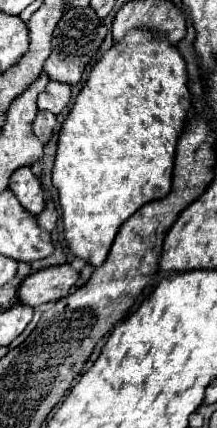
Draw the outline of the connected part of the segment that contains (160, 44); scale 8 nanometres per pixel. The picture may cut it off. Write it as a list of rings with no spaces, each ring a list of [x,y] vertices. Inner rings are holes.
[[[130,30],[122,42],[114,44],[94,64],[72,110],[64,118],[58,134],[52,184],[58,190],[68,248],[92,268],[106,260],[116,232],[140,206],[170,192],[174,152],[190,108],[186,80],[186,66],[176,46],[162,38],[152,38],[146,30]]]

